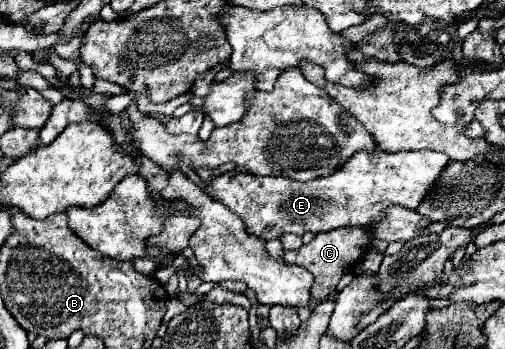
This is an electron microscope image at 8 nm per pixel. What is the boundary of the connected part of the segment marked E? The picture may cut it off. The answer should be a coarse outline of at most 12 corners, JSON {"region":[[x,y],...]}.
{"region":[[358,151],[304,183],[228,171],[200,189],[248,235],[364,227],[416,209],[438,151]]}

